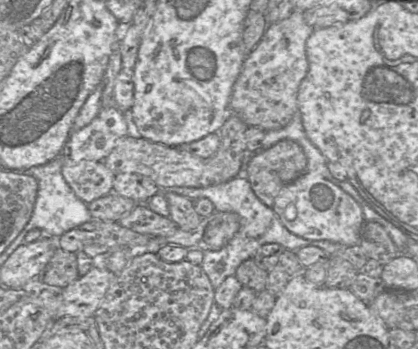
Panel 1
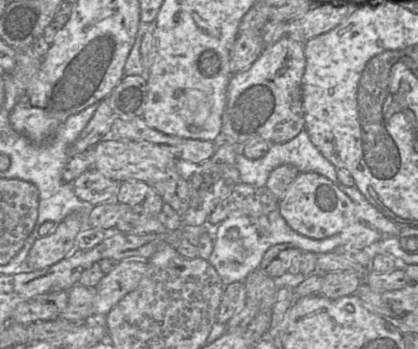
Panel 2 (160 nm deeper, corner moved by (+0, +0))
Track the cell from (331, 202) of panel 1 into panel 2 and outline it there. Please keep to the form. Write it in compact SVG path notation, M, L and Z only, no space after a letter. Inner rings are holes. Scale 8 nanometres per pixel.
M299 172L279 201L278 209L294 231L313 239L334 236L360 221L352 199L333 181L316 172Z

